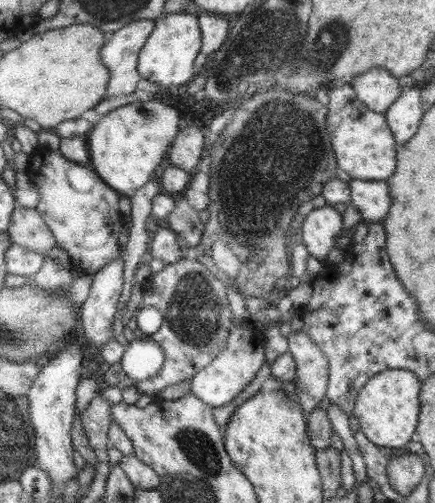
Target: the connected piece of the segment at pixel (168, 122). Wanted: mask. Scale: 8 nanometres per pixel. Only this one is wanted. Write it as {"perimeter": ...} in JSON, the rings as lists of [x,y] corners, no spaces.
{"perimeter":[[[164,97],[129,103],[94,118],[94,127],[86,136],[91,167],[115,191],[130,194],[147,185],[166,165],[168,151],[177,137],[181,115],[174,102]]]}

